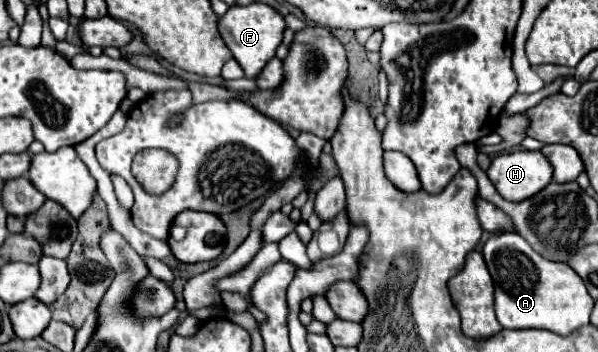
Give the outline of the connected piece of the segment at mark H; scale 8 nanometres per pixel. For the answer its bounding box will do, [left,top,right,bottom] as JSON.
[487,150,553,202]

